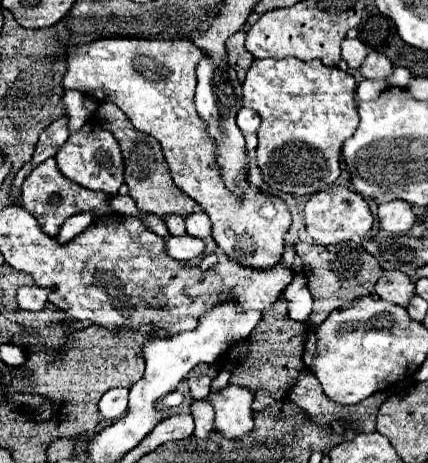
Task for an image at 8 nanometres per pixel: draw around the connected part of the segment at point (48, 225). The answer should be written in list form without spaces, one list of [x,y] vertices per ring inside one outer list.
[[[52,157],[42,161],[40,165],[36,165],[36,169],[26,177],[26,181],[22,185],[22,197],[20,197],[22,207],[36,217],[42,231],[50,237],[58,235],[58,231],[60,231],[60,227],[64,225],[66,219],[70,219],[72,215],[78,215],[82,211],[92,211],[94,219],[114,215],[114,211],[110,207],[110,201],[112,201],[112,195],[100,193],[100,191],[90,191],[90,189],[70,181],[68,177],[64,177],[60,173],[60,169],[56,167],[56,161]]]

